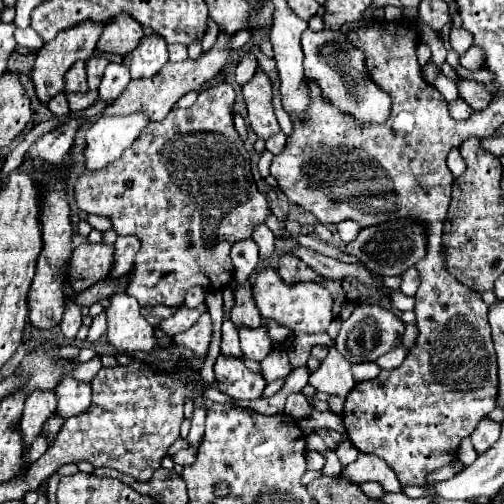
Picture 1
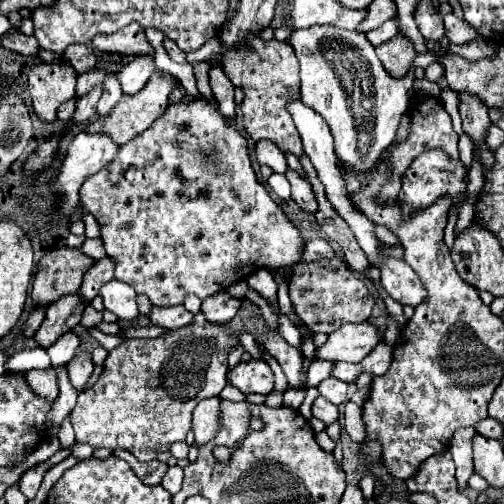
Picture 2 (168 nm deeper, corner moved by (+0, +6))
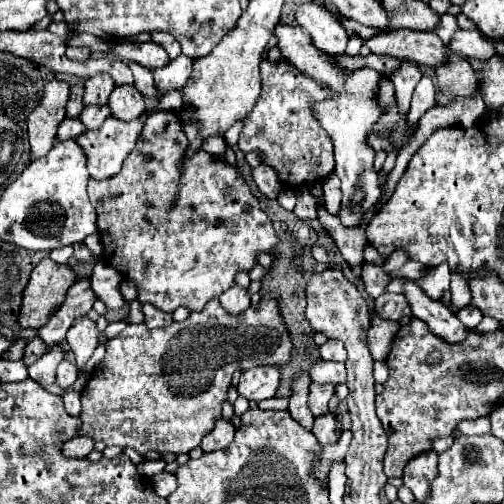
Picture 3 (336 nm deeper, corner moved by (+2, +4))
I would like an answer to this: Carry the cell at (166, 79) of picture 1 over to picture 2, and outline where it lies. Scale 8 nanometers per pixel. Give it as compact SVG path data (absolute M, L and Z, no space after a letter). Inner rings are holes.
M155 72L149 82L145 84L143 92L139 92L139 96L123 96L119 100L119 104L105 116L97 118L95 122L89 122L89 126L85 128L85 132L89 134L105 134L109 136L117 146L127 144L129 140L133 140L137 134L141 134L143 130L147 130L169 106L169 92L175 88L173 78L169 74L163 72Z

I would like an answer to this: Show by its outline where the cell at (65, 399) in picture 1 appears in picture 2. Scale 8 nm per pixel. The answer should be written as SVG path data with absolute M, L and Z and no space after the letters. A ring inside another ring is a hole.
M83 350L79 352L71 364L67 366L67 372L69 372L69 378L71 378L71 384L77 388L77 390L83 390L85 388L85 382L89 380L91 372L93 372L93 362L91 362L91 352Z

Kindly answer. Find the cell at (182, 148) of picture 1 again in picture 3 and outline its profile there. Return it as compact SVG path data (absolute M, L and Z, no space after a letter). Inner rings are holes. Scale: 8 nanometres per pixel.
M175 110L153 112L145 122L137 146L125 158L121 172L107 180L91 178L87 186L89 200L97 210L97 228L105 262L135 284L141 304L149 302L165 312L173 312L179 306L203 310L211 298L233 286L237 272L251 272L259 252L269 254L279 244L271 218L261 210L239 166L199 150L193 158L187 158L185 170L179 170L185 146L185 130L181 130L179 114Z

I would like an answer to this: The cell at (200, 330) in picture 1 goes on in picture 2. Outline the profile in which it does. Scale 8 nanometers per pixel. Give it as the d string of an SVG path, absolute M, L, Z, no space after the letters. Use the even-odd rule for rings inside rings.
M219 292L215 296L209 296L203 300L201 312L208 320L219 320L219 323L230 321L241 308L241 298L231 298L227 292Z

